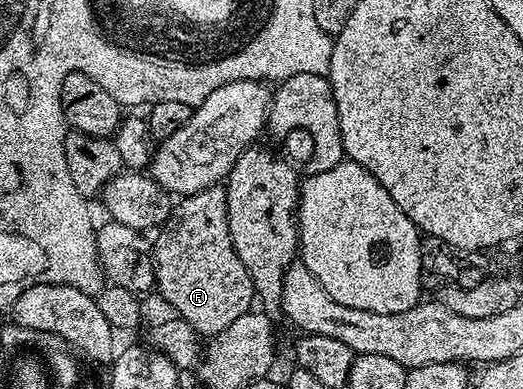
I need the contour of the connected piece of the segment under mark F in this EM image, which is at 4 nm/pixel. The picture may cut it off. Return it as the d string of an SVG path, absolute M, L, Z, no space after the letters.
M224 185L208 186L198 194L184 195L174 205L173 213L165 221L164 226L156 231L153 247L153 267L155 268L156 293L160 294L168 304L191 328L201 336L212 336L223 332L227 324L235 324L239 316L250 313L252 302L255 302L251 276L247 276L247 268L243 268L243 260L235 252L231 244L229 217L225 211Z

